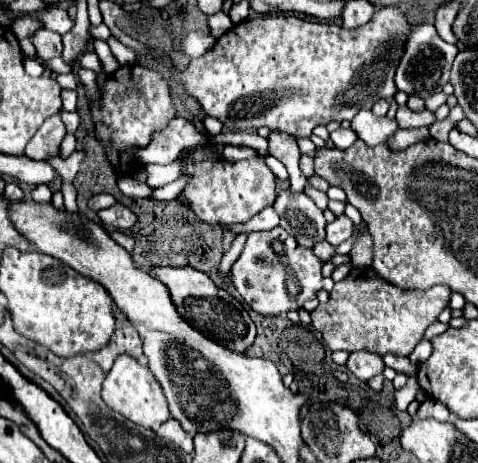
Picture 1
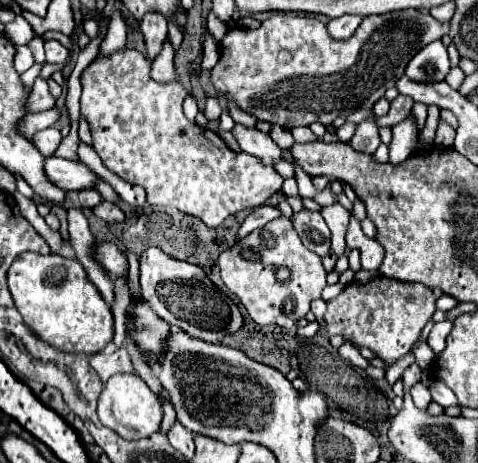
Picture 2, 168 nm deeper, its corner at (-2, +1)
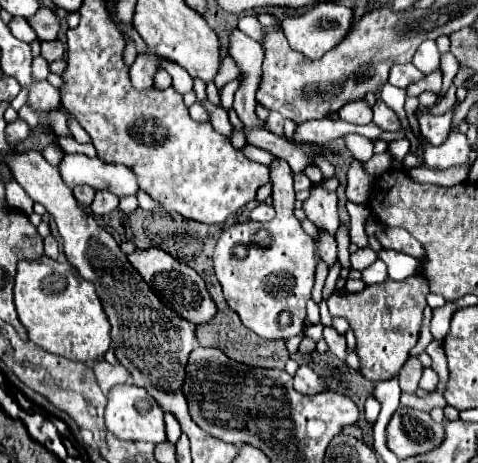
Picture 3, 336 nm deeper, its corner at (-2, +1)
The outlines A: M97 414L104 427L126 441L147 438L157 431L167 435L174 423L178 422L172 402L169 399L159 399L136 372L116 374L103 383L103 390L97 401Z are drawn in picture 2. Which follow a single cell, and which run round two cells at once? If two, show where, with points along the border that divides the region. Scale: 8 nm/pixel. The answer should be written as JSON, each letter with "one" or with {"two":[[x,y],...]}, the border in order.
{"A":{"two":[[158,398],[163,413],[159,430]]}}

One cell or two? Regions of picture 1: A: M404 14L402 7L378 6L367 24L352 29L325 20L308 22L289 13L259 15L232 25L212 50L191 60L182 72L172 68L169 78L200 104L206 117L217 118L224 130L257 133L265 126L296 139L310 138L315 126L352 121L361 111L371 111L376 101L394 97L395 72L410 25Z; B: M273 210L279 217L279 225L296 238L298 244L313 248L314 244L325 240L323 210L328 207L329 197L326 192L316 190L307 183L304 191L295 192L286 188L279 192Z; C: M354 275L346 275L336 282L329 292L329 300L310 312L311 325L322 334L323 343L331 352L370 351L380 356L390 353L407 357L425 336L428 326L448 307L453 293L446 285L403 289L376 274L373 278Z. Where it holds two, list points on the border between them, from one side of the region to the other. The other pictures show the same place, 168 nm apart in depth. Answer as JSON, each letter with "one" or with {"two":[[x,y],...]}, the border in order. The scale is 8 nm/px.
{"A":"one","B":{"two":[[304,191],[313,201],[322,210]]},"C":"one"}

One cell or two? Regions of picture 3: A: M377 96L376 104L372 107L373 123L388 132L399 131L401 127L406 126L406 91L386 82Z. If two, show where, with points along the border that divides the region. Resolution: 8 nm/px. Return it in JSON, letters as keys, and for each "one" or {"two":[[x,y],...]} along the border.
{"A":{"two":[[378,97],[395,112],[398,120],[403,125]]}}

